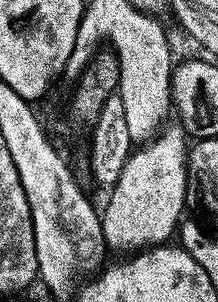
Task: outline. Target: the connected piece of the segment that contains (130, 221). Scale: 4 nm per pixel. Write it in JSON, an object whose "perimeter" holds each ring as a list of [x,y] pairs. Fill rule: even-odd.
{"perimeter":[[[179,124],[161,128],[151,140],[143,142],[139,147],[133,148],[128,162],[122,169],[115,186],[107,194],[108,206],[103,207],[101,225],[104,228],[104,239],[109,250],[128,249],[124,251],[139,251],[145,247],[161,245],[173,240],[184,212],[184,197],[188,192],[188,151],[189,142],[184,142],[186,133]]]}

